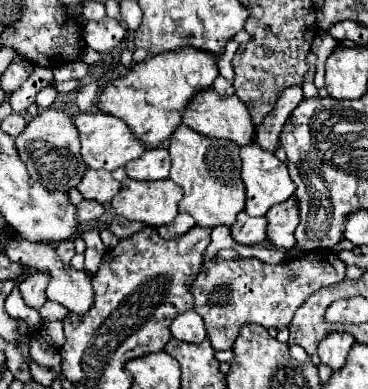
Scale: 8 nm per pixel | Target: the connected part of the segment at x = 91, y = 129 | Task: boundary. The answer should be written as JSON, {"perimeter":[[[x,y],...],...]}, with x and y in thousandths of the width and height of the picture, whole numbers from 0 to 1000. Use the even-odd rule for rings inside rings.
{"perimeter":[[[274,283],[247,288],[247,293],[220,288],[204,303],[204,324],[220,350],[220,406],[253,437],[296,437],[296,442],[318,437],[318,432],[340,427],[351,411],[367,411],[394,391],[394,370],[383,370],[383,360],[372,360],[372,350],[361,350],[361,339],[351,339],[351,324],[334,308],[296,298]]]}

